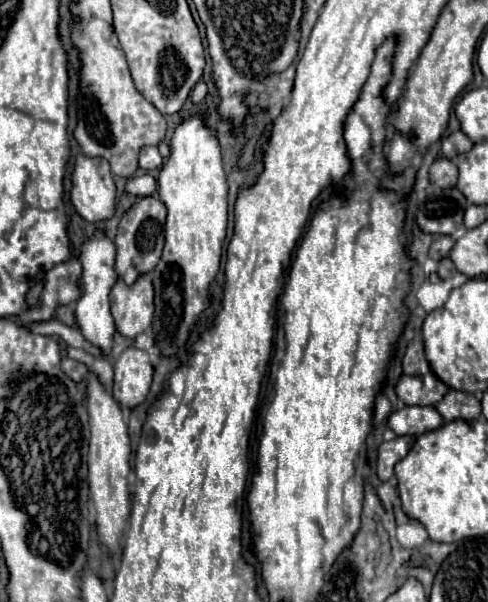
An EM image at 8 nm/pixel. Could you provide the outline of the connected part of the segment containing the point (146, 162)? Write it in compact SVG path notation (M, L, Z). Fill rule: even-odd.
M143 147L139 153L139 167L145 171L159 169L163 165L163 157L157 151L157 147Z

